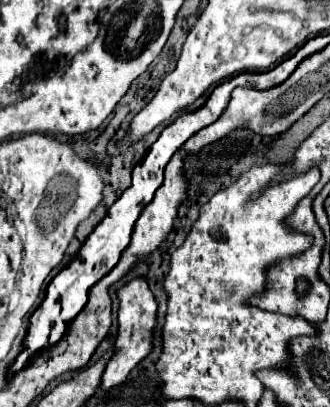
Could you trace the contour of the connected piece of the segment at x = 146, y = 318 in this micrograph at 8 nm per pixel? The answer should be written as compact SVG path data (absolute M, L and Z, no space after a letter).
M134 277L132 281L128 281L124 287L120 287L116 291L116 297L120 301L120 309L118 309L118 337L116 337L116 345L114 345L114 355L110 357L104 375L102 375L102 387L104 391L120 385L126 375L150 353L150 343L152 343L152 327L156 325L156 299L152 295L152 291L148 289L146 277Z

